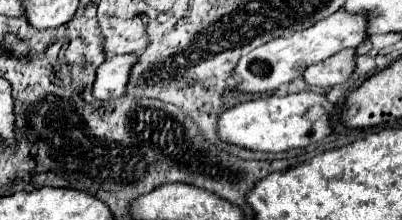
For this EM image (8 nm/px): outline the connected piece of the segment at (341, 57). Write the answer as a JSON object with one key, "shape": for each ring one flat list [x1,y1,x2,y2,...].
{"shape":[[347,48,337,52,333,58,327,58,319,64,313,64,305,70,305,82,309,86,319,86,319,88,327,88,327,86,335,86,335,84,343,84,349,80,349,76,353,74,357,62,355,62,355,50]]}

